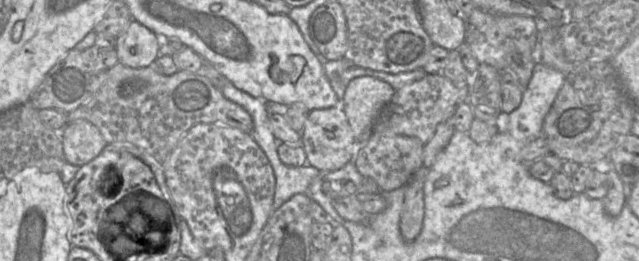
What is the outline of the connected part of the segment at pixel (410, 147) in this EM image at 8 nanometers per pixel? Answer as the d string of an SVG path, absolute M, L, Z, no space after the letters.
M371 136L368 142L358 149L356 169L362 176L375 180L381 192L393 191L408 184L423 166L423 147L424 144L415 137Z

